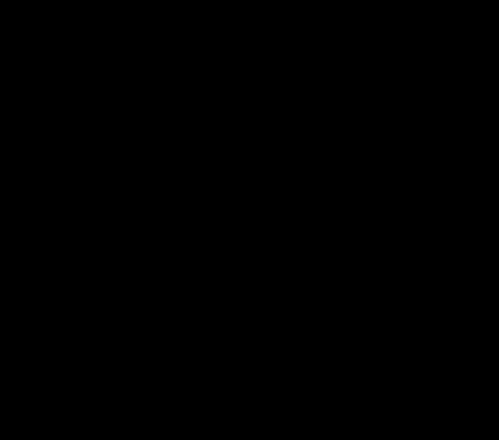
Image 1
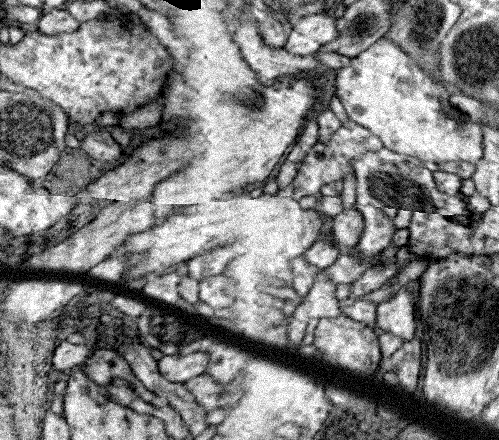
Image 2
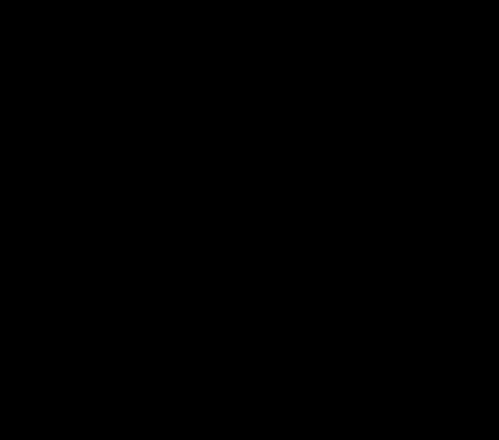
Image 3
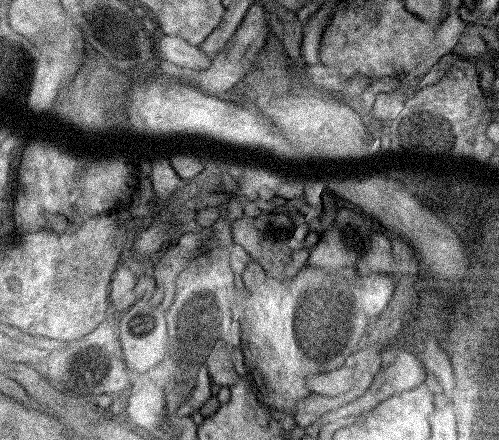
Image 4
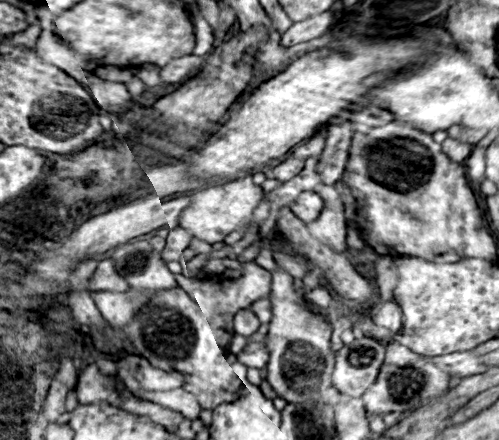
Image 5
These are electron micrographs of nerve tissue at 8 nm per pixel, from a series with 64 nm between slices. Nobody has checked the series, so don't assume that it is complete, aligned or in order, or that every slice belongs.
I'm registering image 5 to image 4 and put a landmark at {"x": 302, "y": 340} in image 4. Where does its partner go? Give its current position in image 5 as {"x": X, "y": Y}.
{"x": 188, "y": 343}

